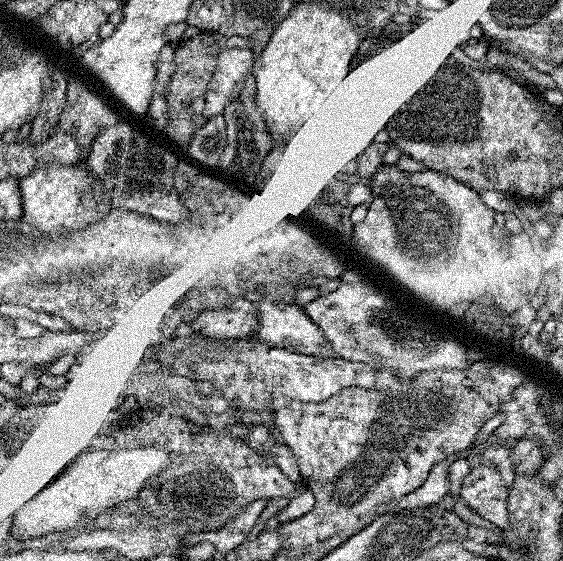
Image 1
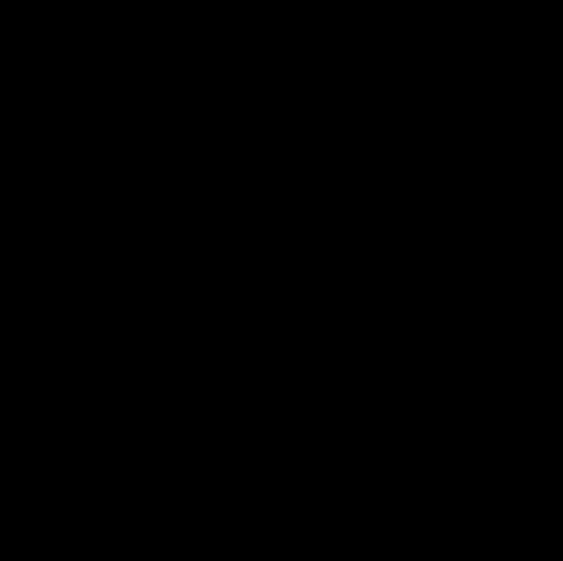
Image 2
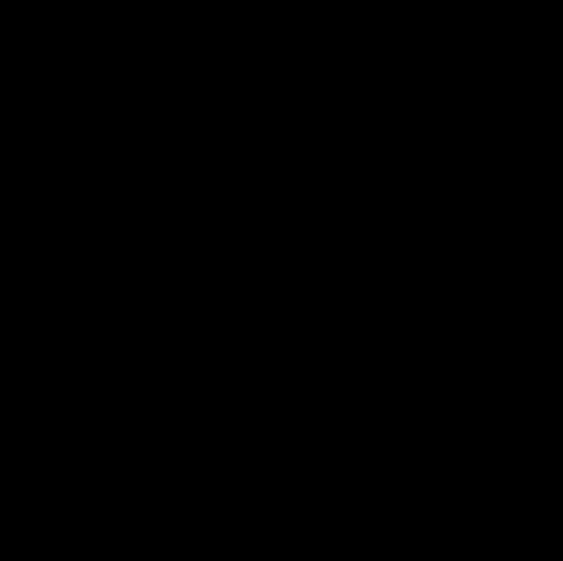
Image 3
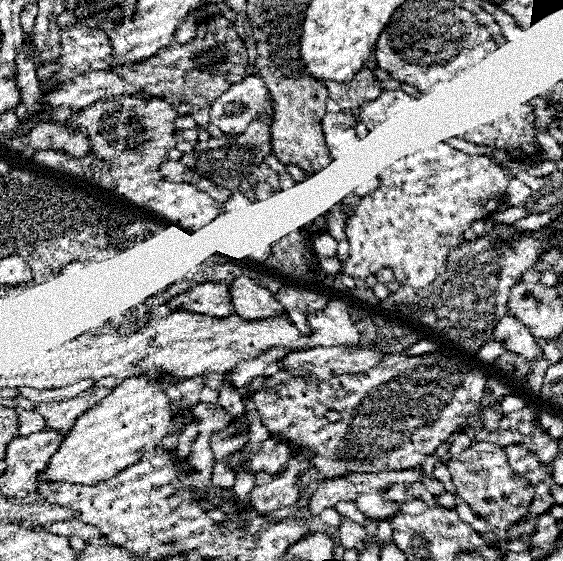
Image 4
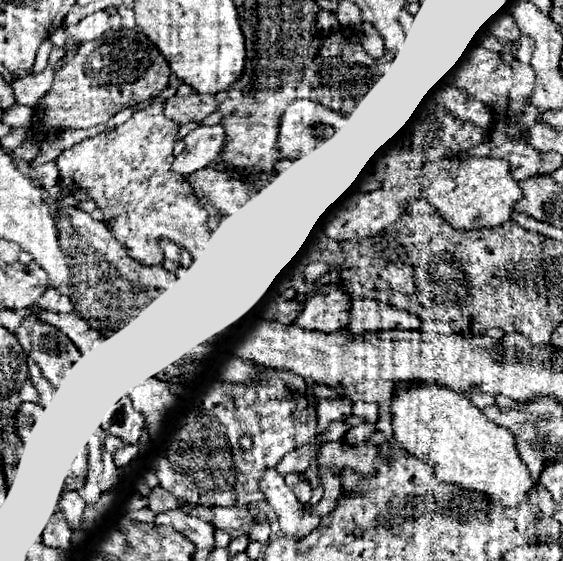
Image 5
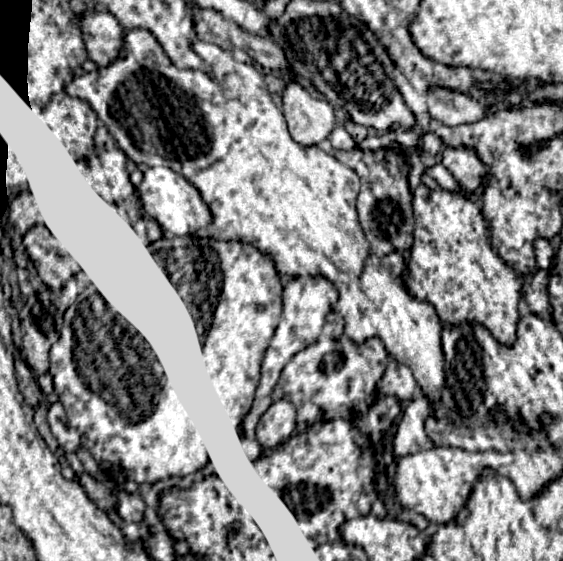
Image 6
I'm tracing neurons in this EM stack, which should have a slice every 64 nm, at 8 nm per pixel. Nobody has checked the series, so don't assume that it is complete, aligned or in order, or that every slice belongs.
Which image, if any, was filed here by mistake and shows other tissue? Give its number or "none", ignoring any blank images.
6

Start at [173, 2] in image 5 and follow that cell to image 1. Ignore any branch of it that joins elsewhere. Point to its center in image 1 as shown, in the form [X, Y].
[307, 58]

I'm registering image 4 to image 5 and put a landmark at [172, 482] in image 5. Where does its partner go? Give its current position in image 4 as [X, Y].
[413, 454]

